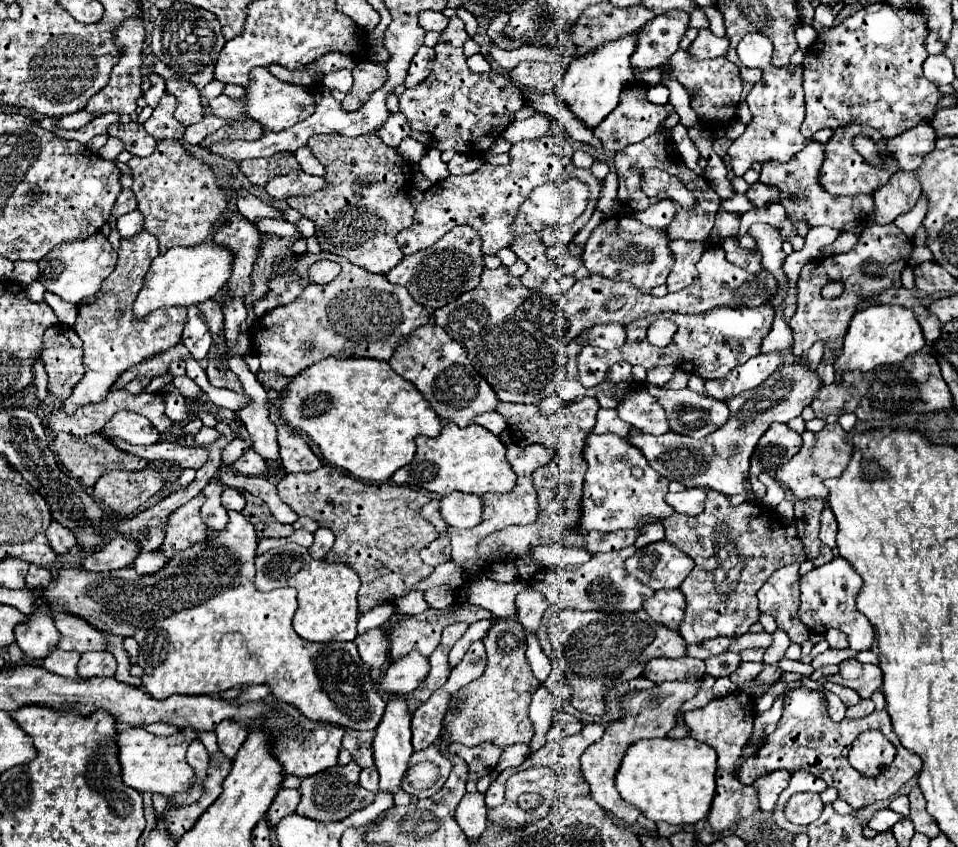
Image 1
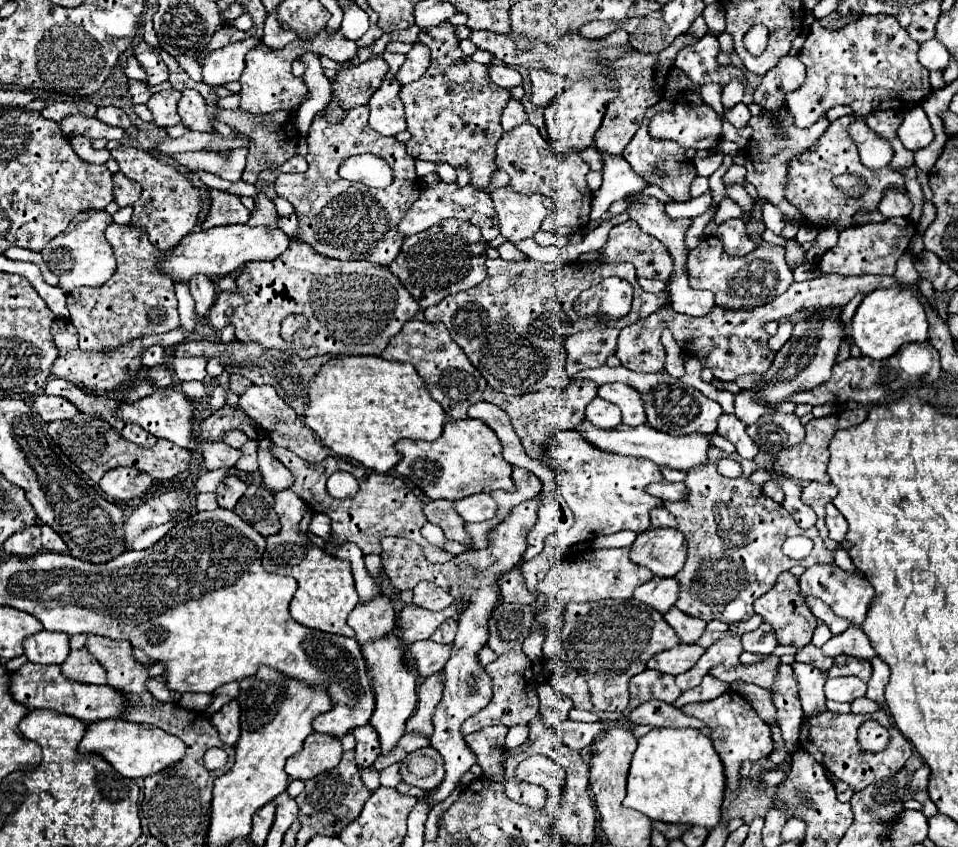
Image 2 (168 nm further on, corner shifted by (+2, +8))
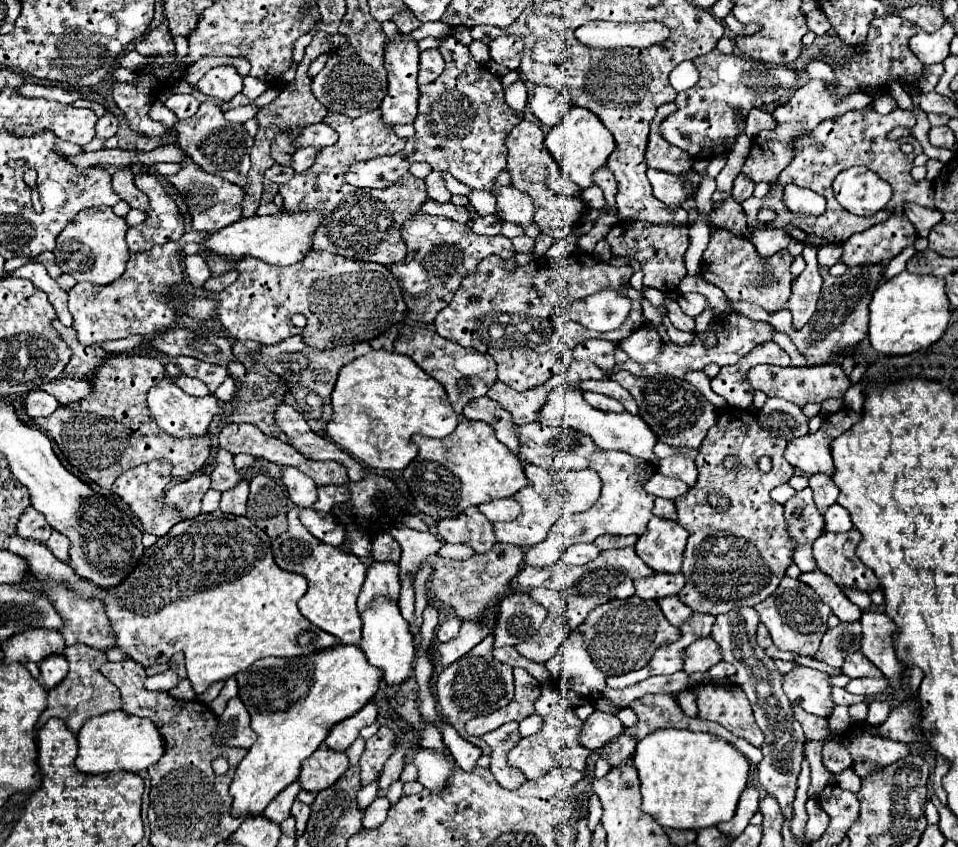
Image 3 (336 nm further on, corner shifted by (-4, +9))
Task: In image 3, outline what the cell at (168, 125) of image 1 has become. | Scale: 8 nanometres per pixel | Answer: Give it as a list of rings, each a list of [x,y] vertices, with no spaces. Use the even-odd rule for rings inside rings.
[[[171,94],[167,100],[165,100],[165,106],[177,114],[177,118],[189,118],[197,112],[197,106],[201,102],[197,98],[193,98],[191,94]]]

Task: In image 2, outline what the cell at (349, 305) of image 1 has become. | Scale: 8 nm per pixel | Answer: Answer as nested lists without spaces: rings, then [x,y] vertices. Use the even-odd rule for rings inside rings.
[[[291,241],[289,249],[275,261],[251,261],[245,263],[241,273],[235,279],[237,293],[219,291],[215,303],[209,311],[209,323],[215,329],[225,325],[235,325],[235,337],[239,341],[257,341],[263,347],[285,349],[297,353],[299,357],[317,357],[327,353],[337,355],[381,355],[389,339],[419,311],[411,293],[399,283],[399,279],[383,265],[371,261],[337,261],[315,253],[307,243]],[[227,309],[233,309],[233,315],[225,315]],[[291,313],[303,313],[307,317],[307,327],[301,329],[301,335],[295,337],[289,347],[281,335],[279,325]]]

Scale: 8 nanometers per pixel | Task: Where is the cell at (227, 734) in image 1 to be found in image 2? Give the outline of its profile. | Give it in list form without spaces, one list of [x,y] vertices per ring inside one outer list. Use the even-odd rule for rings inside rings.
[[[237,701],[225,703],[213,717],[213,725],[219,731],[219,737],[227,745],[237,745],[239,741],[239,705]]]

